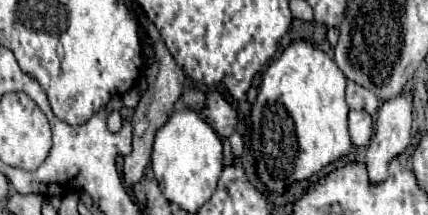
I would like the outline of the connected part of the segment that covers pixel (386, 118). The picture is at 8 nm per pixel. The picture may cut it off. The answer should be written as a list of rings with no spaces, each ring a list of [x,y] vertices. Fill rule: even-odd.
[[[402,91],[398,93],[394,99],[388,99],[380,105],[380,109],[376,111],[376,129],[368,147],[368,155],[366,155],[366,165],[368,165],[368,175],[374,183],[384,181],[386,179],[386,171],[388,171],[388,161],[398,157],[408,145],[410,145],[410,125],[412,125],[412,91]]]

